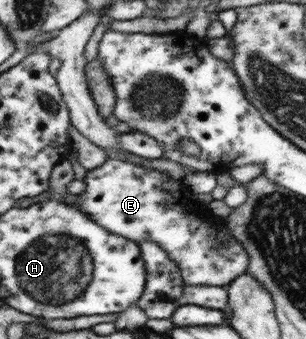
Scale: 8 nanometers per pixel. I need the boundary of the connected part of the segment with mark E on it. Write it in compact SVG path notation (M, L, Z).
M108 158L100 167L88 171L82 180L86 183L86 189L78 195L79 202L76 202L74 207L114 234L129 238L136 243L148 239L158 244L162 251L166 252L166 256L170 256L170 260L178 264L186 284L226 287L238 275L247 271L249 257L240 241L233 236L230 236L228 241L220 241L220 232L227 229L224 224L226 220L214 216L206 207L193 205L191 202L193 192L183 180L174 179L163 171L142 167L118 158Z

